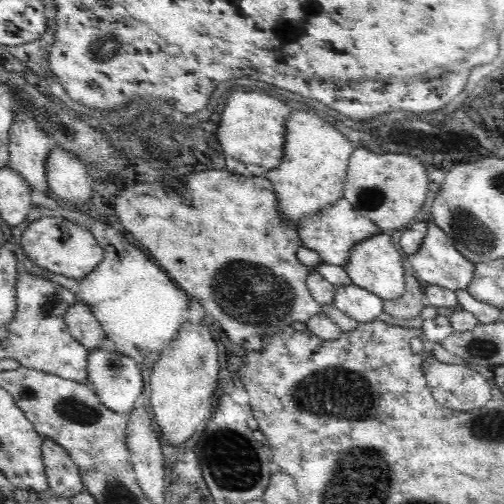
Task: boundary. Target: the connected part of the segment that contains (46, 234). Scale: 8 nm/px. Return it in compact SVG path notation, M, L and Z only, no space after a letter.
M61 214L41 217L26 227L22 235L22 248L26 256L42 269L68 278L84 278L103 259L104 250L98 246L94 235L76 221L64 219Z

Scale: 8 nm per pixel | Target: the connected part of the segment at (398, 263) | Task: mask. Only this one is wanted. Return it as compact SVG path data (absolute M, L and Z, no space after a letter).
M381 232L353 246L350 260L344 266L354 285L366 289L384 301L393 301L405 293L405 273L402 256L396 250L390 235Z

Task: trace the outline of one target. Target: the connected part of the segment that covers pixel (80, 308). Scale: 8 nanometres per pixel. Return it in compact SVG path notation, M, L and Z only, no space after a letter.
M77 302L65 314L69 333L89 350L102 349L108 345L103 326L85 302Z

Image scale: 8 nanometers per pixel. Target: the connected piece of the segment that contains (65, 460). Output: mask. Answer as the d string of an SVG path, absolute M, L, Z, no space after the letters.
M44 439L41 446L49 489L56 496L71 499L86 487L80 468L68 451L52 439Z

